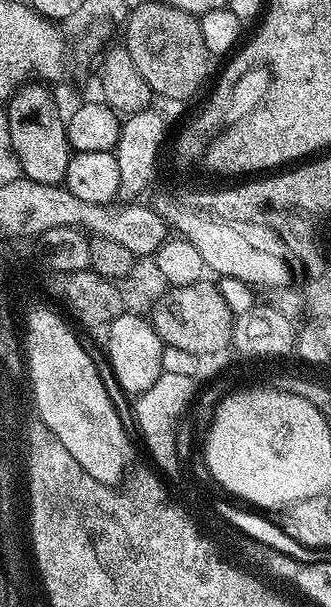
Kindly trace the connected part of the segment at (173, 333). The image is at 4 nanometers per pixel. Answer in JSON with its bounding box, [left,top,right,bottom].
[151,282,235,355]

